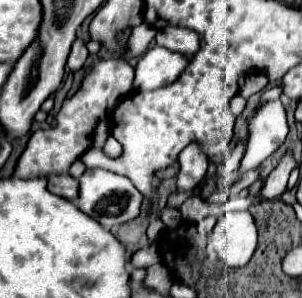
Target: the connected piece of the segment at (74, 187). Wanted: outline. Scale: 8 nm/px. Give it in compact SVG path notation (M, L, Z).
M68 173L50 175L48 177L48 189L50 189L50 193L60 195L60 197L70 199L70 201L74 201L78 197L78 181Z

